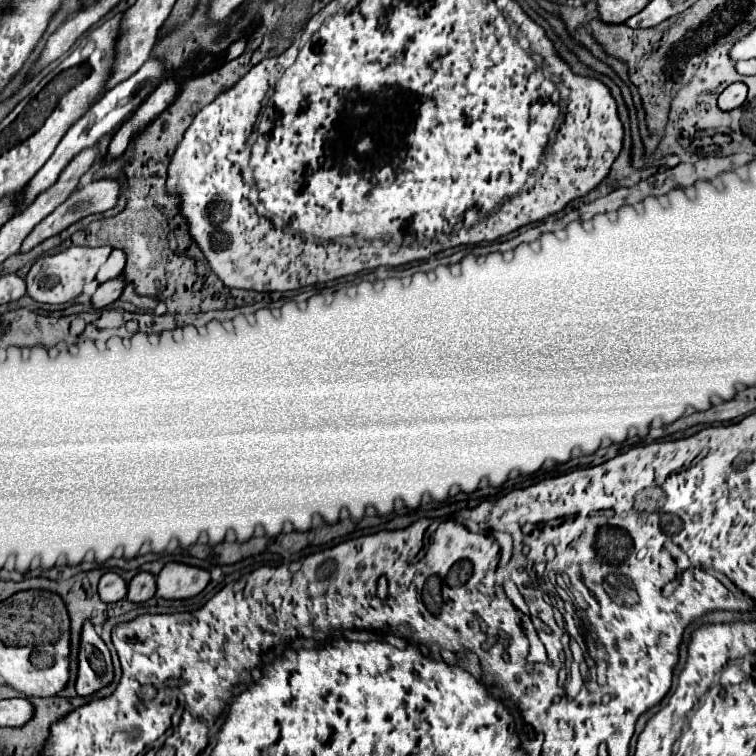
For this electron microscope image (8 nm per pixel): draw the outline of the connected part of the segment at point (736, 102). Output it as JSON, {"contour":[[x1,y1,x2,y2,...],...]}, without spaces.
{"contour":[[733,82,733,84,729,84,729,86,721,92,721,96,719,96,719,108,723,108,723,110,733,110,733,108,741,106,741,104,745,102,745,98,747,98,747,84,743,84,743,82]]}

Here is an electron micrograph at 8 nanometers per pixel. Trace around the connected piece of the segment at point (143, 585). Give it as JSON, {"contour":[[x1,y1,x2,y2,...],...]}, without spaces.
{"contour":[[139,572,129,582,127,600,131,602,145,602,155,594,155,576,149,572]]}

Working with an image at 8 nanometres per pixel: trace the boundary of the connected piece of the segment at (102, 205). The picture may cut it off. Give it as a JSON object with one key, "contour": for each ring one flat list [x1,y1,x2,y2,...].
{"contour":[[97,180,73,192,61,206,57,206,49,216,45,216,33,228,33,232,23,240,19,252,33,250,43,240,63,232,73,222,89,214,97,214,97,212,105,212,113,208,117,202,117,196,119,196,119,184,115,180]]}

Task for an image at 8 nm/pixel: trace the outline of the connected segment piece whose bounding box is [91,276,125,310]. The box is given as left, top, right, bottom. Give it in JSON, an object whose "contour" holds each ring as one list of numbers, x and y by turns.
{"contour":[[119,276,119,278,115,278,115,280,109,280,109,282,101,284,101,286,95,290,95,294,91,296,91,304,93,304,93,308,101,310,101,308,113,304,113,302,121,296,123,286,125,286,123,276]]}

